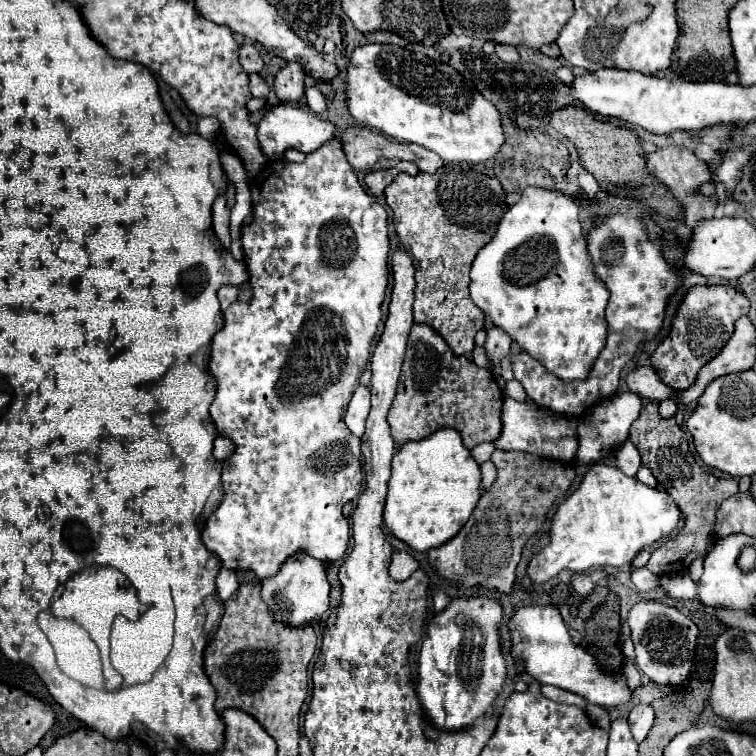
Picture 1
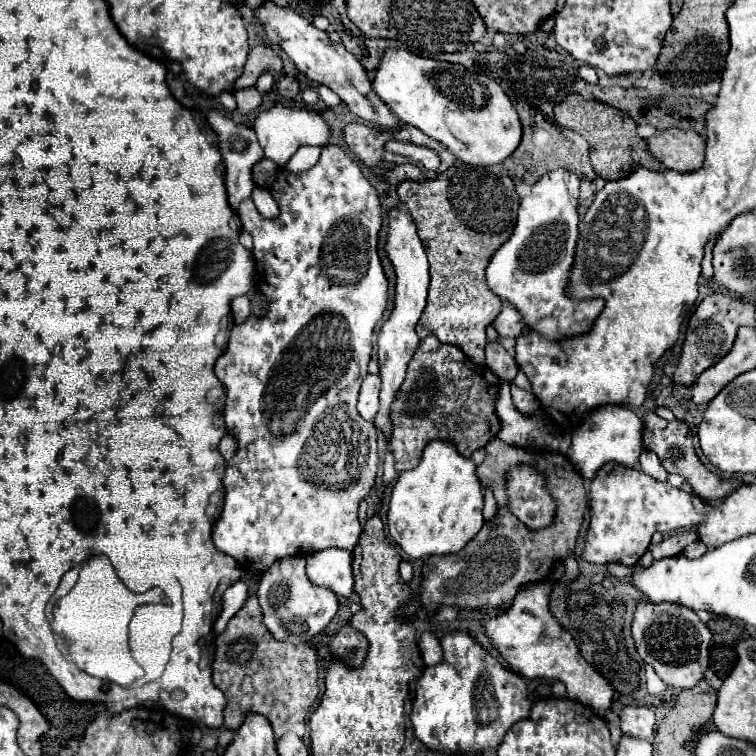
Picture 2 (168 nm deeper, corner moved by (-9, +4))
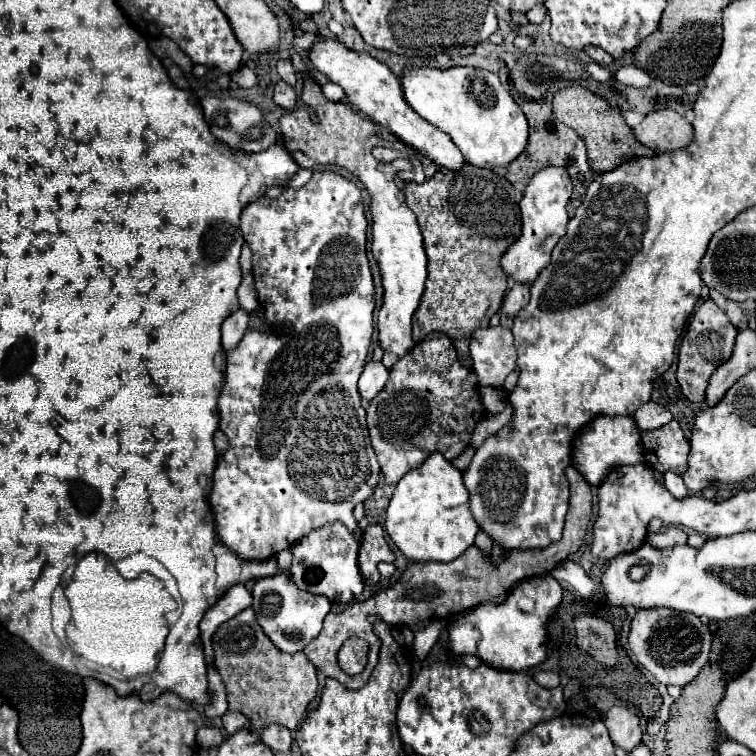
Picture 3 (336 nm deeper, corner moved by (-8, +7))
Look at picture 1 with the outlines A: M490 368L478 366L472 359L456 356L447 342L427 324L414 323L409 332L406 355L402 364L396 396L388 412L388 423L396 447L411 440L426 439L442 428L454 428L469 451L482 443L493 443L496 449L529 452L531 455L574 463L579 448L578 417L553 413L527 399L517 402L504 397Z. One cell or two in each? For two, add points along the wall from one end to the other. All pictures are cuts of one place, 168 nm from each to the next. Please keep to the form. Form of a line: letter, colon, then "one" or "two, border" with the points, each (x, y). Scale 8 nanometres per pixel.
A: two, border (504, 397), (501, 406), (500, 434), (491, 442)

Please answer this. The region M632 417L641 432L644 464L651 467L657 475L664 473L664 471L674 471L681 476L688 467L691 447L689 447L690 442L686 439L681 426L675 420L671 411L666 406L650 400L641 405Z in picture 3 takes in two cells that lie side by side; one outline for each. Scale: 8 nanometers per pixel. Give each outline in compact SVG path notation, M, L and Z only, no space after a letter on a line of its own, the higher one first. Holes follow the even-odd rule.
M652 400L641 405L632 415L639 430L657 429L662 425L667 425L668 421L673 420L673 414L666 406Z
M675 418L657 429L640 430L640 432L643 462L647 467L651 467L657 475L664 471L674 471L681 476L686 471L690 442Z

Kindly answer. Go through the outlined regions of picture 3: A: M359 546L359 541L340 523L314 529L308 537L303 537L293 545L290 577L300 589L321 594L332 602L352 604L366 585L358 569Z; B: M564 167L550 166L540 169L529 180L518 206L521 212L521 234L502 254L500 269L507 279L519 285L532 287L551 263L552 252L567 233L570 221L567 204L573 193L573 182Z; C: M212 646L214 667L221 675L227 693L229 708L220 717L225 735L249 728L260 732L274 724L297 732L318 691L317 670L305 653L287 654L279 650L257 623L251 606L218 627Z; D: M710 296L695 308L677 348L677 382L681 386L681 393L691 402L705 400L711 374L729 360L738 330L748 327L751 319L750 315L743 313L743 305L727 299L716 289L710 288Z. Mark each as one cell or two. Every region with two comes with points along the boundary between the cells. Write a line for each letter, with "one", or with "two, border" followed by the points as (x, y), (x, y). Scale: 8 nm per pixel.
A: one
B: one
C: two, border (228, 710), (240, 712), (249, 721), (250, 727)
D: two, border (712, 298), (725, 314), (738, 329)

